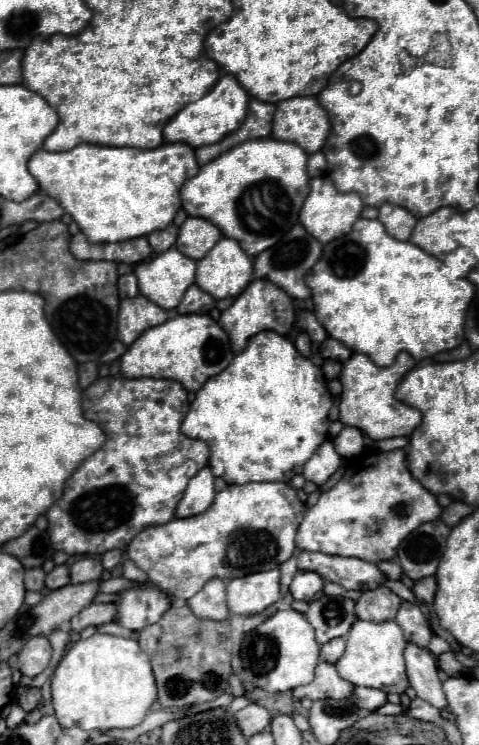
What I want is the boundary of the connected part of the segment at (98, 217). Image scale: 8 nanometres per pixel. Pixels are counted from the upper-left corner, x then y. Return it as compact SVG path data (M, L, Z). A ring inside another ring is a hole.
M183 142L161 144L153 150L79 144L67 152L37 150L29 160L29 172L35 176L41 190L55 198L65 208L65 212L73 216L81 232L91 242L107 244L147 236L155 230L165 230L173 222L177 210L181 208L179 190L183 182L199 172L199 164L195 158L195 150Z

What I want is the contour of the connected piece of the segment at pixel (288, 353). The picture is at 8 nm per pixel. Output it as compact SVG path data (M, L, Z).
M261 332L249 340L247 348L221 374L209 378L197 392L181 432L205 440L211 446L211 470L215 476L223 476L227 484L289 482L295 474L301 474L303 464L315 454L317 446L329 440L327 416L333 396L325 382L327 378L321 368L301 356L293 342L277 332Z

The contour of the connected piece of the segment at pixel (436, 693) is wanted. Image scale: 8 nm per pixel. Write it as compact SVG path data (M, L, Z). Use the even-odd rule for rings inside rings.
M407 642L405 646L405 664L407 664L407 678L411 688L417 692L419 698L433 704L441 710L441 714L447 720L455 720L453 714L447 710L447 698L441 688L441 680L437 676L437 664L433 654L427 648L413 646L413 642Z

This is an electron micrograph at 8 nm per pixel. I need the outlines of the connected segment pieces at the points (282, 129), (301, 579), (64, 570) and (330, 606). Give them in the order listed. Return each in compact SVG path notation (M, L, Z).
M297 96L277 104L271 136L299 144L307 154L319 152L329 136L329 116L313 96Z
M307 570L307 572L297 572L295 574L289 590L291 590L291 594L293 594L295 600L309 602L323 588L323 584L325 584L325 580L317 572Z
M63 564L63 566L55 566L53 572L47 574L47 580L45 580L47 588L49 590L57 590L57 588L63 588L69 584L69 568Z
M321 596L309 604L305 616L315 628L319 644L325 644L337 636L347 636L353 622L357 620L355 602L343 596Z

